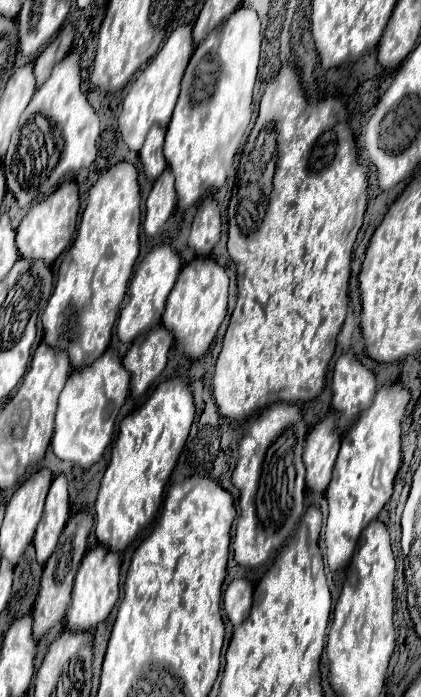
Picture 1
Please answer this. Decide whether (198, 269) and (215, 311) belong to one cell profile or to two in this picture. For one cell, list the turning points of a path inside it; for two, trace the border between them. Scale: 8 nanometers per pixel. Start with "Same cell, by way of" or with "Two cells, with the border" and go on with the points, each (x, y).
Same cell, by way of (216, 270), (222, 299)

